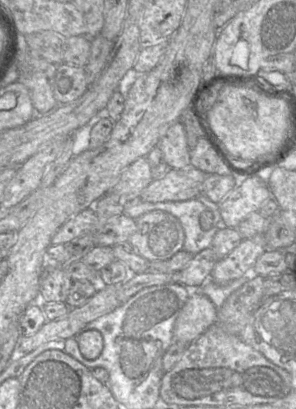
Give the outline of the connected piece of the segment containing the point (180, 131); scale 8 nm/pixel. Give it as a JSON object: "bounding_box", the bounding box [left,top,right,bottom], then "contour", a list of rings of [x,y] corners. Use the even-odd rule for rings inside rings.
{"bounding_box":[157,121,191,169],"contour":[[[179,121],[167,129],[157,146],[170,168],[183,169],[191,165],[185,129]]]}

